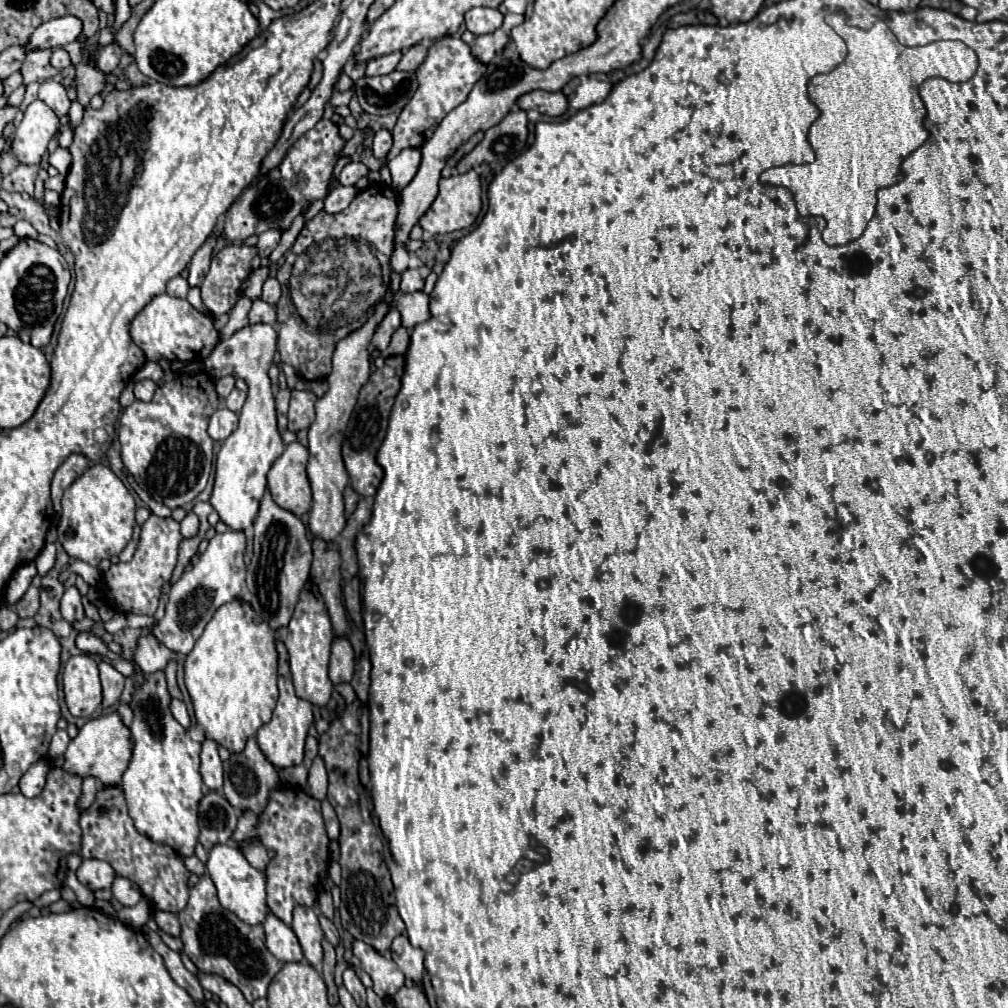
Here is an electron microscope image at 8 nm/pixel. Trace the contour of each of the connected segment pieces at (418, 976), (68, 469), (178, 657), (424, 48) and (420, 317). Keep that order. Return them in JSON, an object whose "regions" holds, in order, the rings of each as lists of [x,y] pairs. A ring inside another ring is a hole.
{"regions":[[[[398,935],[392,941],[392,959],[394,963],[400,967],[400,971],[404,973],[404,977],[412,979],[416,985],[422,985],[422,975],[424,975],[424,951],[416,949],[410,945],[406,935]]],[[[70,455],[56,471],[54,479],[52,479],[52,503],[54,503],[54,511],[60,513],[60,499],[62,493],[68,485],[72,485],[88,467],[88,459],[84,455]]],[[[142,635],[138,639],[138,647],[136,647],[136,653],[134,653],[134,661],[144,673],[164,671],[170,661],[182,663],[184,659],[186,659],[186,655],[170,651],[168,647],[160,645],[152,635]]],[[[418,43],[418,45],[406,49],[402,53],[402,59],[400,59],[396,69],[398,71],[416,71],[424,63],[426,53],[428,53],[428,43]]],[[[424,291],[400,293],[396,297],[396,309],[402,315],[402,327],[412,329],[428,319],[428,295]]]]}

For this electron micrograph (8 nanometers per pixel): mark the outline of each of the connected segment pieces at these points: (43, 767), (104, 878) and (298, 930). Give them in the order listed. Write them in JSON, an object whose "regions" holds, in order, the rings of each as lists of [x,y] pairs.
{"regions":[[[[36,761],[30,765],[30,769],[22,775],[20,779],[20,791],[26,797],[36,797],[42,793],[44,783],[46,783],[46,773],[48,773],[48,763],[46,761]]],[[[82,859],[82,865],[78,867],[76,875],[78,875],[78,881],[92,891],[110,889],[116,877],[114,869],[100,859]]],[[[296,907],[294,913],[294,921],[292,921],[292,931],[296,933],[302,951],[304,951],[304,959],[312,965],[318,967],[322,963],[322,927],[318,923],[318,915],[312,909],[304,909],[304,907]]]]}

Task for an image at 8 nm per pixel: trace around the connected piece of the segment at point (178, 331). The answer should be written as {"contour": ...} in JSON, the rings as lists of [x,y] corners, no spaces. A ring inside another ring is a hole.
{"contour":[[[166,293],[156,295],[130,323],[132,341],[144,351],[150,361],[170,359],[170,361],[204,361],[208,353],[218,343],[220,335],[212,325],[212,317],[204,315],[186,299],[170,297]]]}

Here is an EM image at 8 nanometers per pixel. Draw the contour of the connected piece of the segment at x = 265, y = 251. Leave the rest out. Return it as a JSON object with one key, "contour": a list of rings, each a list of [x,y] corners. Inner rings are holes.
{"contour":[[[270,229],[268,233],[262,233],[260,237],[258,237],[258,257],[260,259],[268,259],[268,255],[276,249],[276,245],[278,245],[278,241],[280,241],[280,235],[282,233],[276,233],[276,229]]]}

